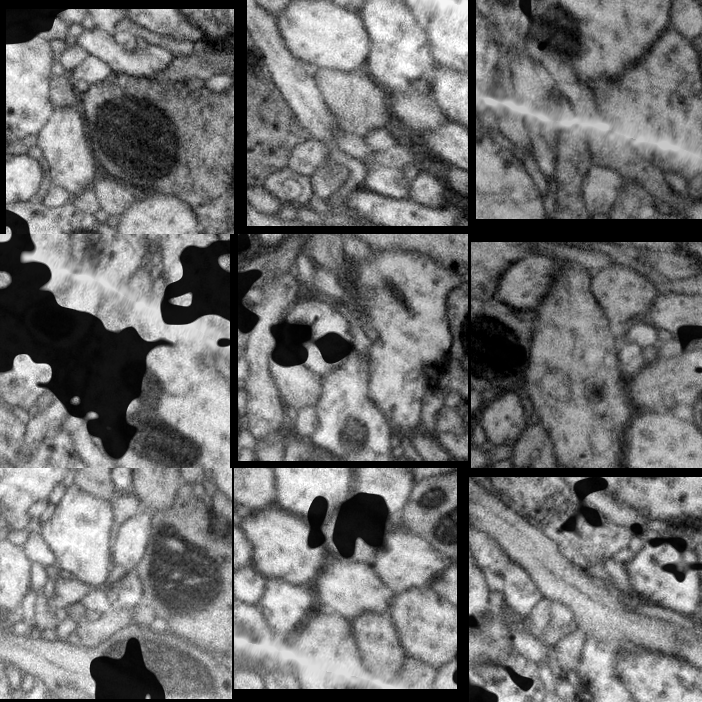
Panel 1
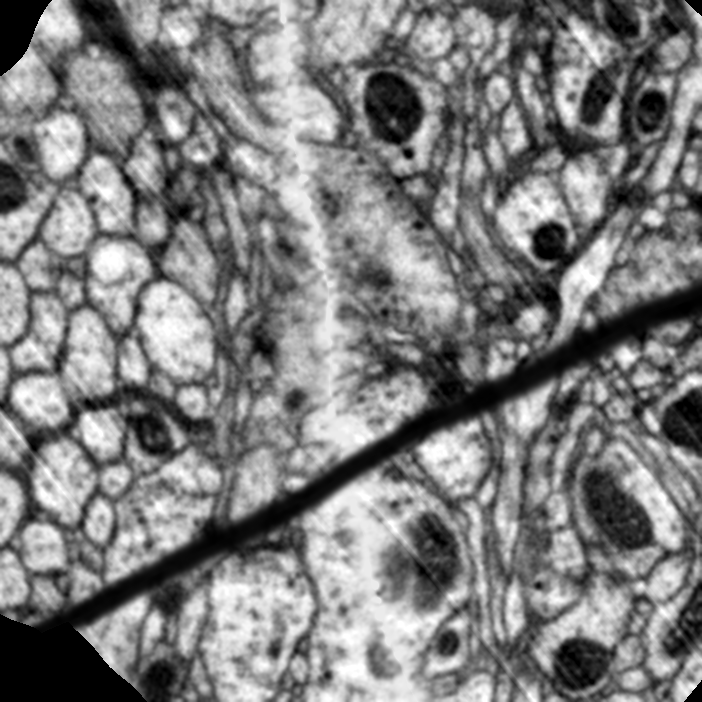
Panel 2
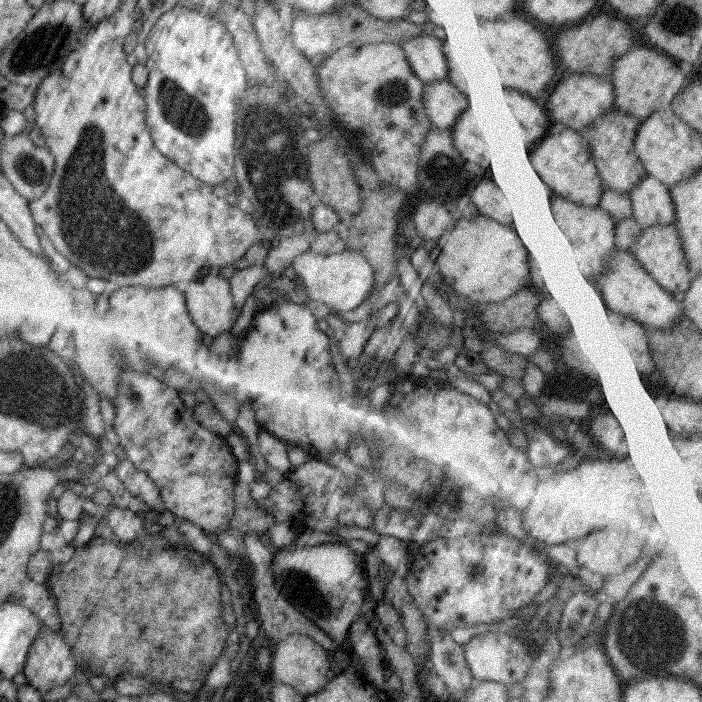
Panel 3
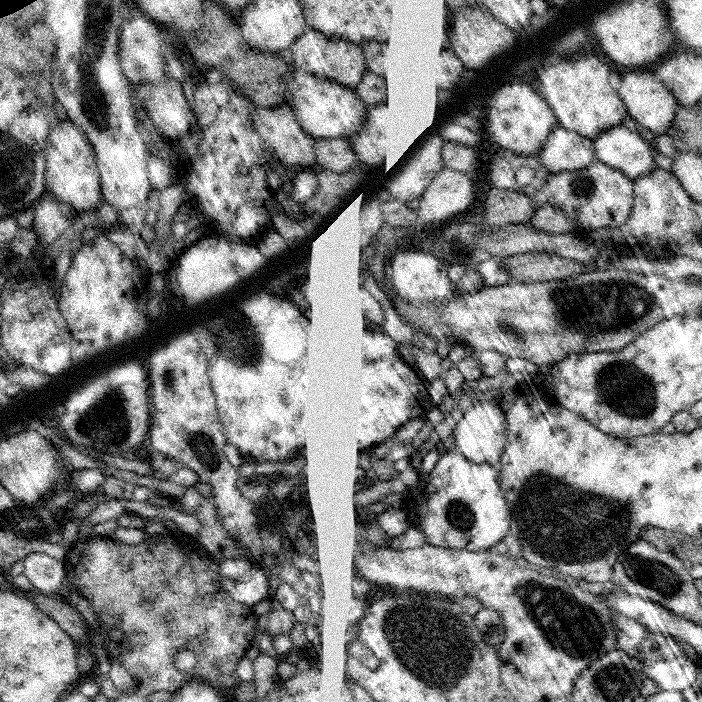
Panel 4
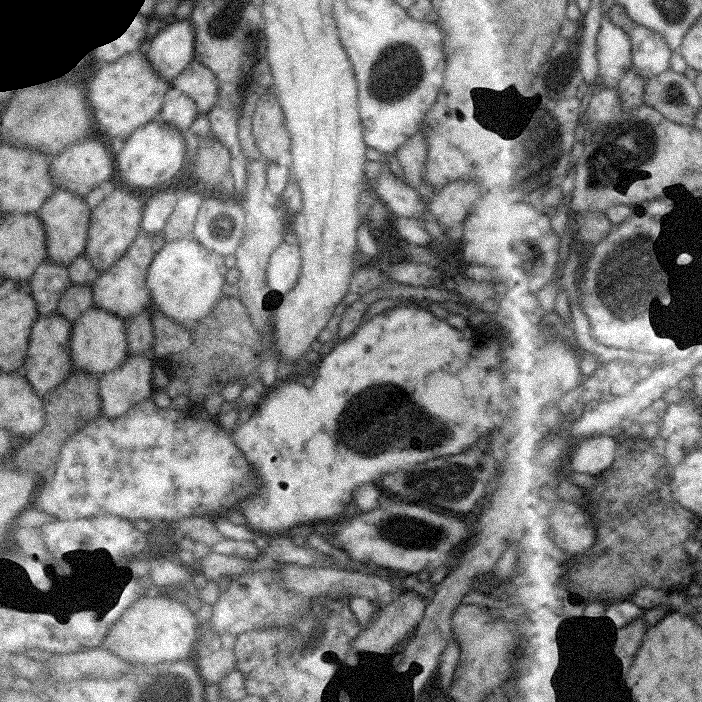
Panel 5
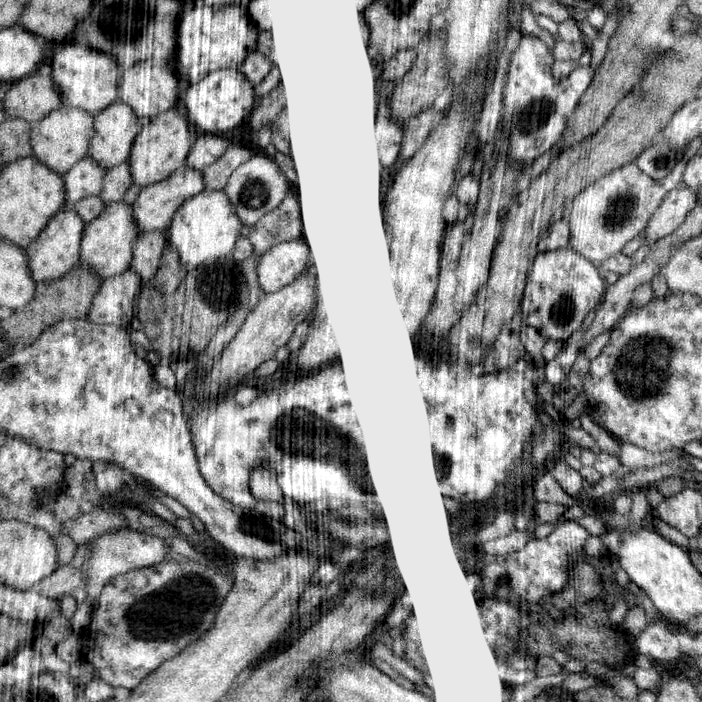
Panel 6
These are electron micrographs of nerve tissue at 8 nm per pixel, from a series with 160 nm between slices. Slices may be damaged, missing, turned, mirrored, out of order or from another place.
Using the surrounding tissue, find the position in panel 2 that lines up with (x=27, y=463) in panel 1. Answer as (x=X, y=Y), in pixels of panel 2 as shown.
(x=513, y=640)

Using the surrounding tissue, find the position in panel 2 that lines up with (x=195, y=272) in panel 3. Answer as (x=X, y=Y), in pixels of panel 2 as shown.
(x=386, y=468)

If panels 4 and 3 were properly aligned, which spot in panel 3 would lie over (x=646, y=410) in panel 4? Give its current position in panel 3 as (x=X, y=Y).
(x=159, y=106)

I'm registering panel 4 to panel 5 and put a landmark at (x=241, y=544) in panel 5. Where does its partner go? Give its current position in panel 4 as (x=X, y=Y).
(x=153, y=262)

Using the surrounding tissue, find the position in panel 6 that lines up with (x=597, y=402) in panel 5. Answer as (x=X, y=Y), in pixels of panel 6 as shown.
(x=584, y=475)

